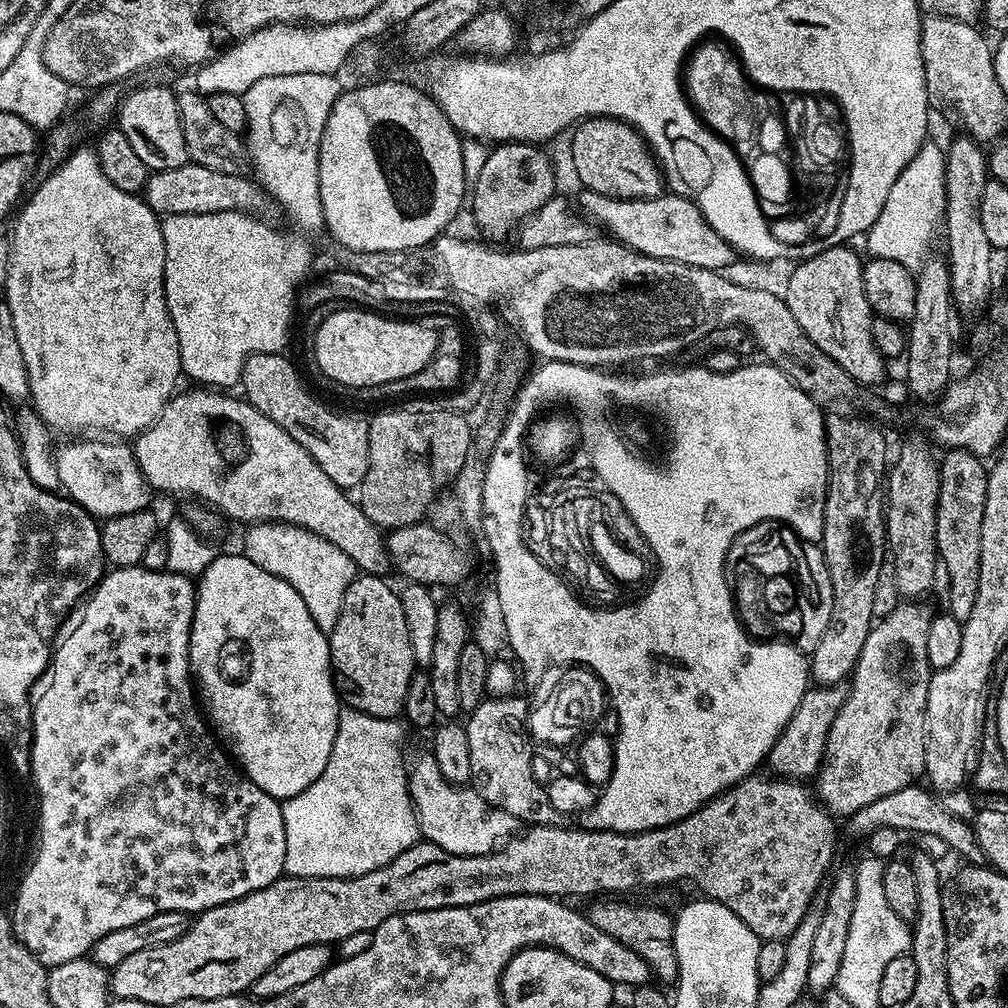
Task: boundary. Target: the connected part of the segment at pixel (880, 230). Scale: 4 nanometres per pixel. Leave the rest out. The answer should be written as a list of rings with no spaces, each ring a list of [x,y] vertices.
[[[925,142],[915,149],[912,161],[894,178],[890,194],[878,214],[878,218],[866,233],[869,257],[890,258],[902,262],[902,266],[916,270],[929,259],[928,251],[936,240],[936,232],[941,231],[944,223],[944,158],[943,147]]]

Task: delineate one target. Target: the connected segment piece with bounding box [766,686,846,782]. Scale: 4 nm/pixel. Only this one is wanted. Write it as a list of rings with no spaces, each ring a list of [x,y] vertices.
[[[812,686],[804,693],[802,702],[798,702],[798,710],[794,710],[778,742],[774,742],[774,746],[768,752],[767,767],[772,767],[771,771],[777,777],[801,782],[815,777],[820,770],[820,763],[824,760],[830,726],[834,726],[834,718],[838,718],[838,710],[842,710],[845,695],[845,689],[840,686],[830,688]]]

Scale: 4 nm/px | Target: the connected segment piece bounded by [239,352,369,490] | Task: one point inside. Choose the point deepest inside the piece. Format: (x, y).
(339, 443)

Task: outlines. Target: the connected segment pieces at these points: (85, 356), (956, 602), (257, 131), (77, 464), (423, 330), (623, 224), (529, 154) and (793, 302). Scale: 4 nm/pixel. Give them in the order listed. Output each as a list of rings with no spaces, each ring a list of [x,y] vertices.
[[[83,146],[77,147],[72,155],[64,161],[63,164],[53,167],[52,173],[41,182],[36,188],[36,193],[29,198],[28,201],[23,201],[22,207],[15,213],[16,225],[13,226],[12,232],[10,231],[10,247],[12,253],[10,254],[10,266],[8,267],[8,281],[6,286],[2,289],[3,295],[6,297],[6,303],[10,310],[10,315],[14,318],[14,330],[18,333],[18,346],[22,350],[22,358],[26,358],[26,374],[28,375],[28,392],[30,395],[31,407],[44,420],[53,433],[58,432],[76,432],[72,434],[84,434],[87,428],[101,428],[101,433],[111,434],[116,438],[135,438],[149,428],[154,421],[162,414],[162,410],[167,406],[168,401],[172,399],[174,393],[177,391],[176,379],[181,379],[182,373],[180,370],[180,355],[178,354],[178,334],[174,334],[174,322],[168,313],[166,306],[166,290],[164,289],[164,271],[166,270],[166,246],[164,245],[164,225],[161,217],[157,216],[155,212],[150,210],[150,206],[139,195],[127,192],[126,190],[118,190],[118,186],[114,186],[114,182],[110,182],[110,178],[106,178],[106,174],[102,174],[102,166],[96,157],[95,147]]]
[[[949,448],[939,457],[940,489],[936,507],[936,550],[942,572],[948,575],[948,604],[946,610],[960,621],[970,618],[974,598],[978,598],[978,570],[982,550],[982,510],[986,510],[986,482],[988,468],[981,457],[961,448]]]
[[[282,74],[254,82],[243,95],[248,119],[246,147],[251,167],[256,167],[255,179],[281,209],[285,208],[292,215],[293,222],[300,228],[319,229],[324,223],[322,194],[318,188],[318,154],[330,110],[342,91],[338,81],[330,74]]]
[[[88,438],[73,439],[76,440],[73,444],[59,446],[55,453],[59,487],[68,499],[85,508],[90,515],[104,520],[145,511],[151,505],[148,503],[154,492],[138,466],[135,451],[116,438],[84,439]]]
[[[340,306],[316,328],[312,352],[328,380],[345,384],[348,390],[382,386],[398,378],[418,374],[436,353],[437,329],[414,320],[391,320],[359,306]]]
[[[587,190],[579,193],[581,213],[593,225],[601,224],[611,239],[650,258],[662,258],[679,264],[689,264],[713,270],[727,269],[727,264],[738,260],[737,253],[706,222],[696,201],[684,196],[661,194],[647,200],[613,200]]]
[[[500,142],[489,151],[486,163],[474,177],[476,185],[470,188],[472,216],[486,235],[496,240],[502,239],[512,227],[513,231],[557,195],[556,172],[544,150],[534,144]]]
[[[852,246],[827,248],[808,260],[801,260],[790,274],[790,288],[783,296],[794,314],[798,326],[806,330],[810,342],[818,346],[846,374],[850,374],[861,386],[876,386],[884,376],[886,361],[874,346],[872,321],[874,313],[868,305],[864,289],[864,265]]]

